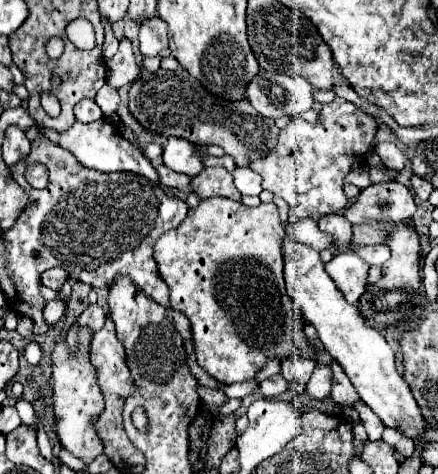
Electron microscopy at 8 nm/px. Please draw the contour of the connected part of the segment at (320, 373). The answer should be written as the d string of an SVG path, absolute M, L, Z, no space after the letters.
M318 364L310 382L306 384L306 394L314 400L324 400L332 392L332 370L328 364Z

